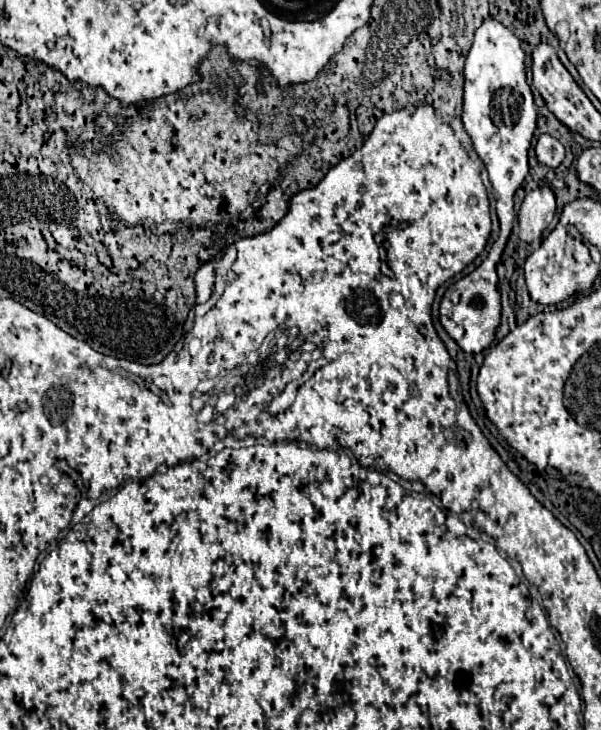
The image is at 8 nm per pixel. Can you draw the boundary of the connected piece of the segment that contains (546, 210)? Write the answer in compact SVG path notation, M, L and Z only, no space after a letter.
M529 192L519 210L519 238L527 244L541 238L543 230L555 216L553 192Z

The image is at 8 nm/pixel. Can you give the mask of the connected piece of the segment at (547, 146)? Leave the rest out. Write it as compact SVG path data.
M541 134L539 136L535 152L537 152L537 160L541 164L545 164L545 166L551 166L551 168L559 166L563 162L563 158L565 158L563 144L557 138L549 136L549 134Z

